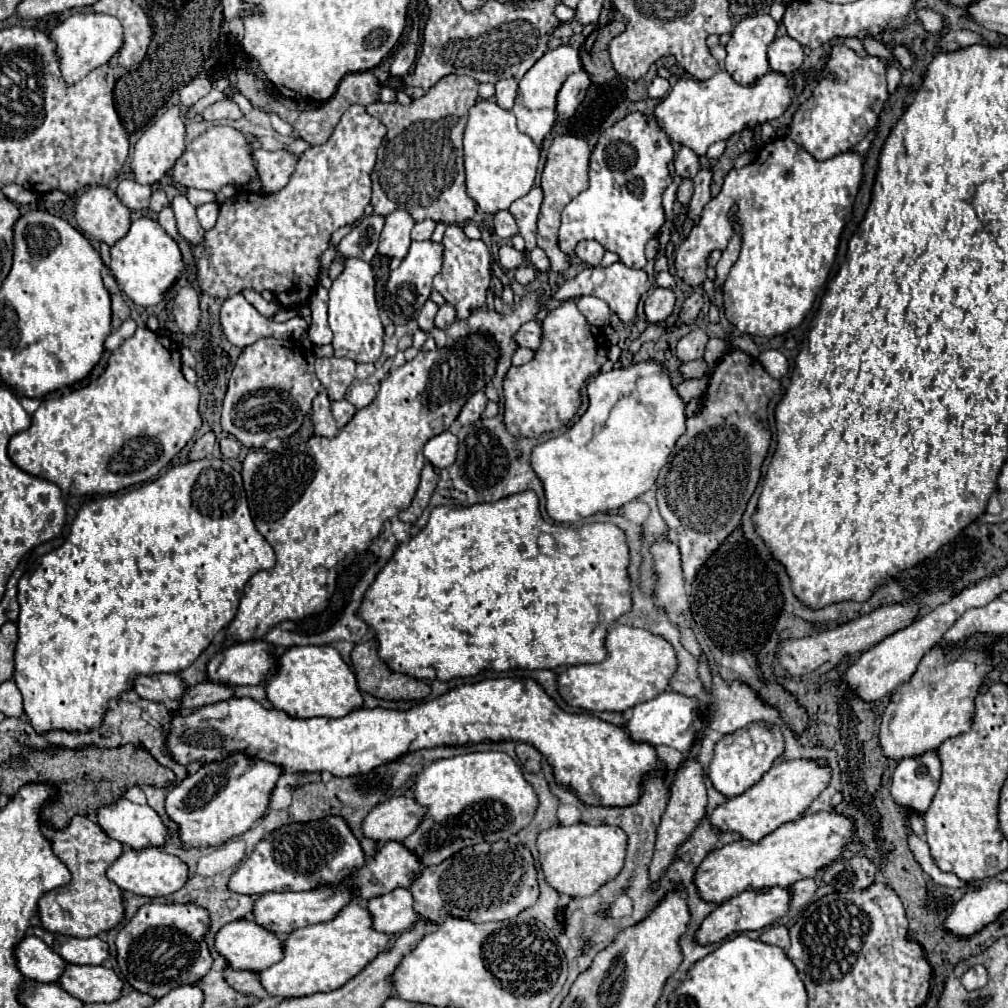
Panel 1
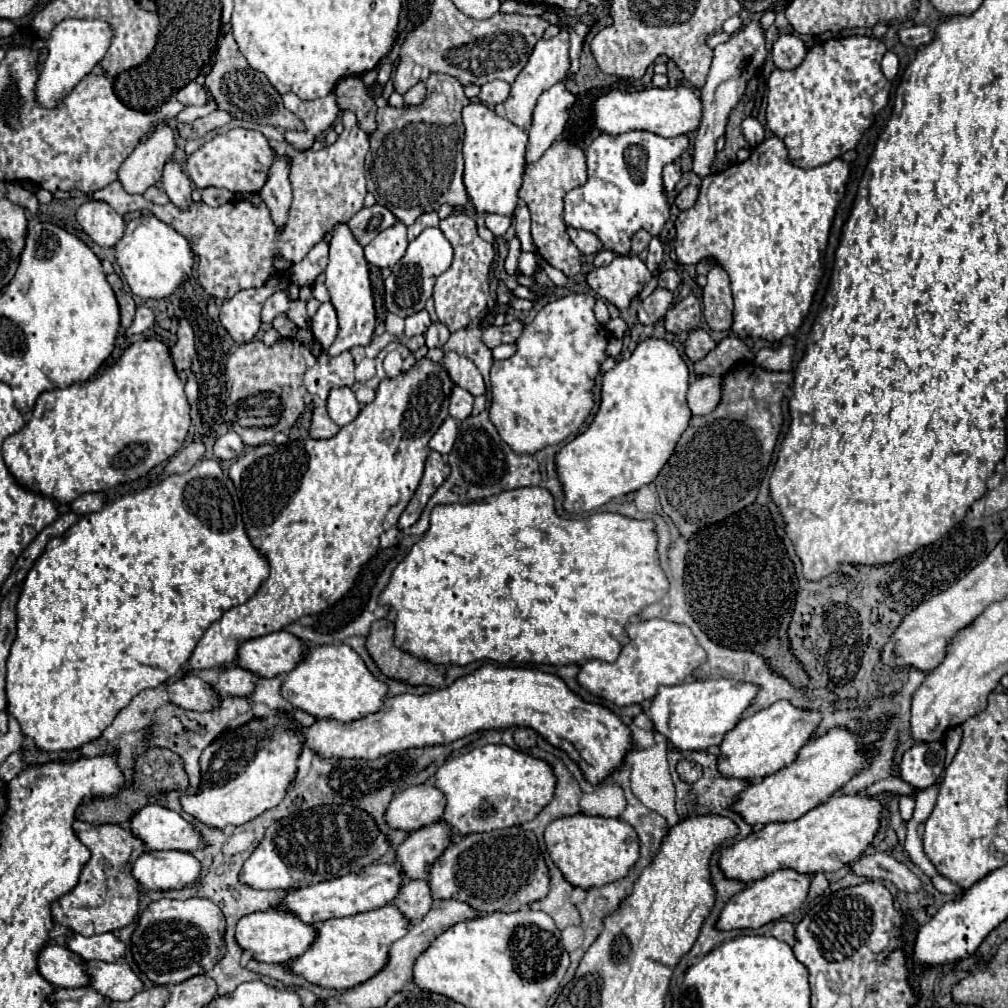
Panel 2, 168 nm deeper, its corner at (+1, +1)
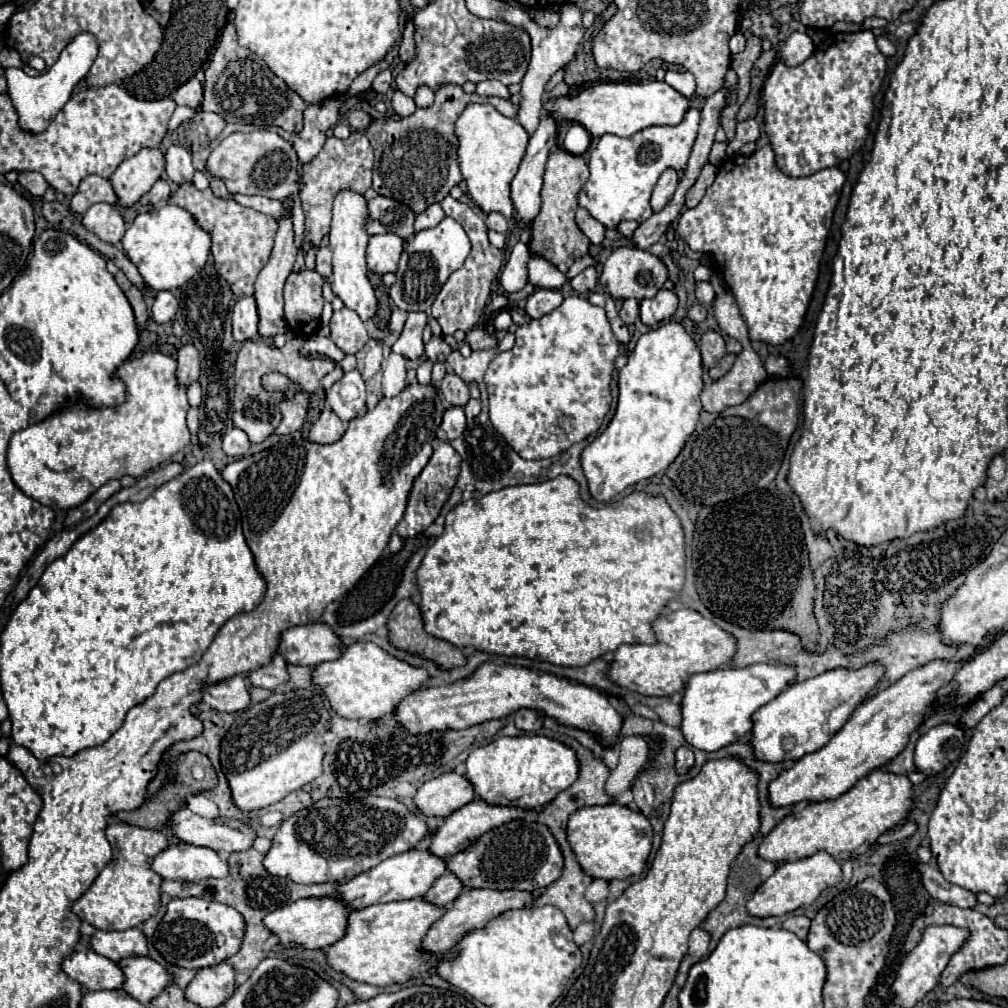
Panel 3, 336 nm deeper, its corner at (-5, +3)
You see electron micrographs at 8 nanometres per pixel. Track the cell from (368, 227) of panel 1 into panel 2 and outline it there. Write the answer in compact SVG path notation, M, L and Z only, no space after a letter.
M371 206L371 208L363 208L361 212L357 212L347 224L351 234L355 236L355 240L361 246L367 246L371 240L375 240L377 236L377 228L385 230L389 228L397 218L385 208L385 206Z

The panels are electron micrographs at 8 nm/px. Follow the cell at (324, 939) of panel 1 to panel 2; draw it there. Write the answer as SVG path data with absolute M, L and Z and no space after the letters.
M389 904L369 912L359 912L347 918L333 918L315 926L317 936L309 950L287 964L293 974L303 976L309 984L317 984L331 990L353 988L371 976L375 976L387 962L389 946L407 934L407 920L401 912Z

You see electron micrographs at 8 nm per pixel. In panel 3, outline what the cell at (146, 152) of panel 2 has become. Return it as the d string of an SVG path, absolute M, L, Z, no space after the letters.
M143 148L137 156L121 162L109 176L117 194L117 206L129 208L161 178L165 170L165 156L159 148Z

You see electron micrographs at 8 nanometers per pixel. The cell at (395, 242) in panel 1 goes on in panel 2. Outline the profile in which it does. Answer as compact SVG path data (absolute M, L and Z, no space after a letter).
M395 222L393 226L381 230L377 238L365 246L365 258L369 264L379 268L393 268L407 250L407 226Z

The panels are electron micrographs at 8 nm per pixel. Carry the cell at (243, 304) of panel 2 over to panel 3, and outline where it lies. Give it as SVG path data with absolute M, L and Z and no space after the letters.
M253 296L239 298L233 306L231 320L233 320L233 338L235 340L239 340L239 342L255 340L257 338L257 324L259 324L255 298Z

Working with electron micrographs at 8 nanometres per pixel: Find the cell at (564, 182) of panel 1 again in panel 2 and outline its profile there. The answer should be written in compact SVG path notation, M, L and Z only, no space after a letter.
M567 140L551 144L551 148L533 164L527 166L523 186L519 196L527 202L531 210L531 236L537 246L537 252L557 270L561 270L565 276L575 276L581 270L579 250L569 240L565 222L563 222L563 198L569 190L579 188L587 182L587 164L585 164L585 152Z

